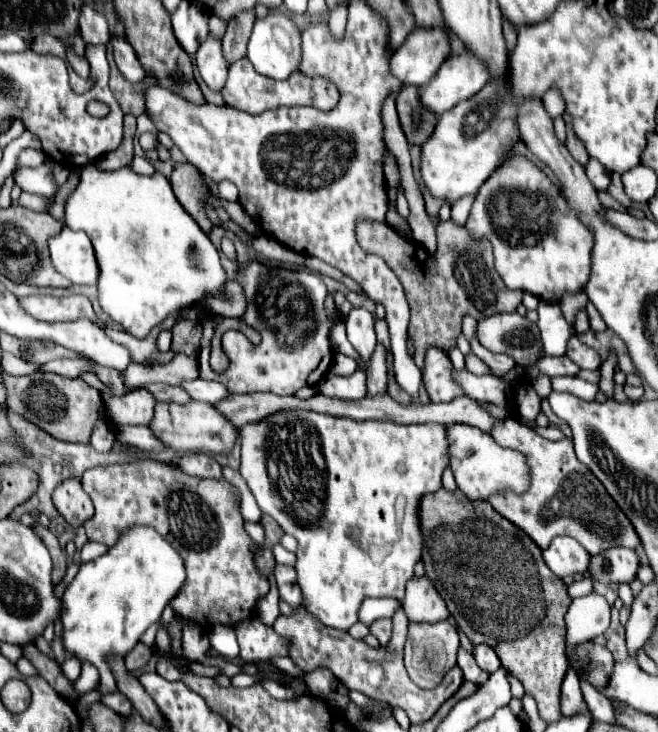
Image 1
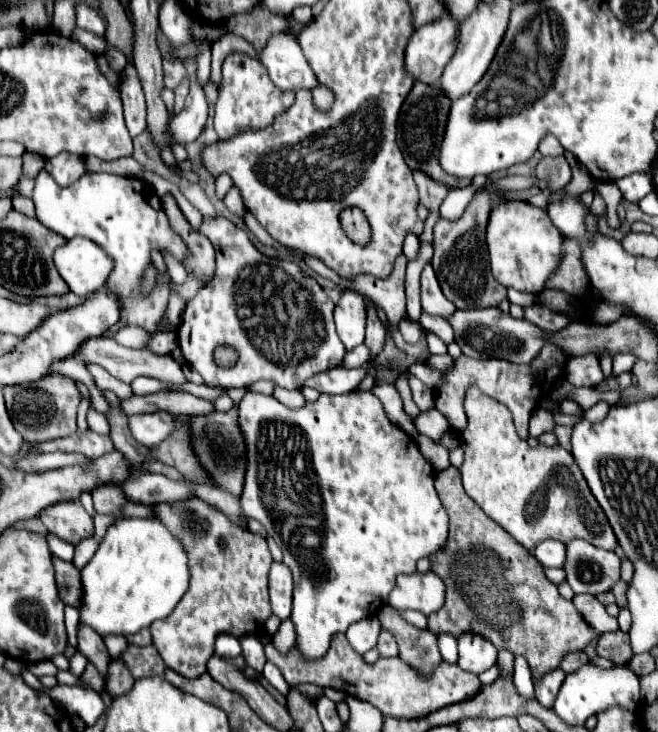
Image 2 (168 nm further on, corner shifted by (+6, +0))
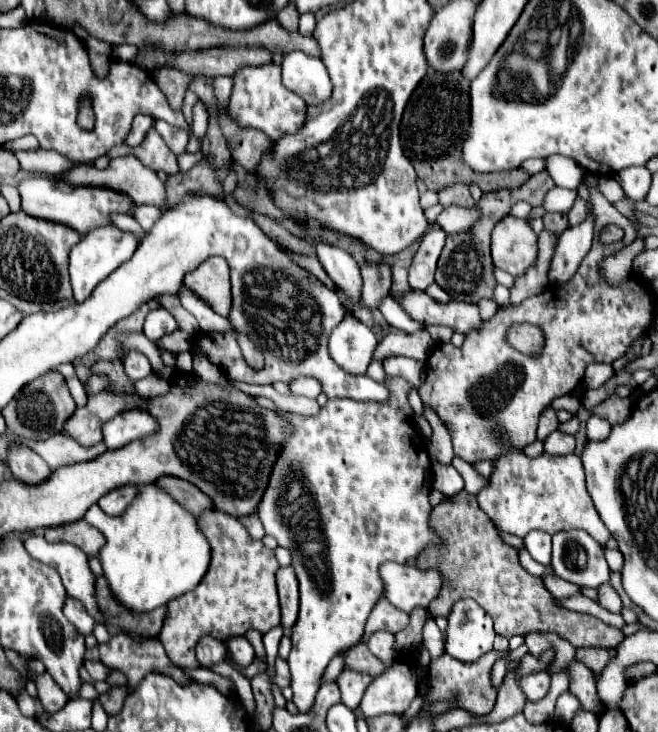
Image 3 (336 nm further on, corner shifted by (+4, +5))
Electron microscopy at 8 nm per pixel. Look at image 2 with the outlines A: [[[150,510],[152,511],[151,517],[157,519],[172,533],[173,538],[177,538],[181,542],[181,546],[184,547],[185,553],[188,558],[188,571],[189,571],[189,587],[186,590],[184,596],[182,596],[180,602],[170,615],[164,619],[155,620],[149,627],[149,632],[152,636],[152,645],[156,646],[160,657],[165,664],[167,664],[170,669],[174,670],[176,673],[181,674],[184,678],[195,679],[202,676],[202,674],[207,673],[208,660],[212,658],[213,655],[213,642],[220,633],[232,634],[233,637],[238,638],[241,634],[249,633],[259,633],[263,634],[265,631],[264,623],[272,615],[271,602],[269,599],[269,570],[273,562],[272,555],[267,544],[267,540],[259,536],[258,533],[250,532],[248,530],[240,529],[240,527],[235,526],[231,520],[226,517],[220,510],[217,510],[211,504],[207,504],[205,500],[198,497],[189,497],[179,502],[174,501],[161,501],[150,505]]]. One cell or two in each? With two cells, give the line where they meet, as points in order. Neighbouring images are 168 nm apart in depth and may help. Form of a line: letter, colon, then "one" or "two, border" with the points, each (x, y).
A: one

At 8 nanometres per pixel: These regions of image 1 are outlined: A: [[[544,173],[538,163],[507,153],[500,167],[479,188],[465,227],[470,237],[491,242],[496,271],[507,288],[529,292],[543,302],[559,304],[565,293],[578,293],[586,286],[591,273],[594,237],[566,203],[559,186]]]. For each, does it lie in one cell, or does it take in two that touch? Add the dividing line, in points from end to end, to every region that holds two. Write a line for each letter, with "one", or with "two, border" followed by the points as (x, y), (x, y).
A: one

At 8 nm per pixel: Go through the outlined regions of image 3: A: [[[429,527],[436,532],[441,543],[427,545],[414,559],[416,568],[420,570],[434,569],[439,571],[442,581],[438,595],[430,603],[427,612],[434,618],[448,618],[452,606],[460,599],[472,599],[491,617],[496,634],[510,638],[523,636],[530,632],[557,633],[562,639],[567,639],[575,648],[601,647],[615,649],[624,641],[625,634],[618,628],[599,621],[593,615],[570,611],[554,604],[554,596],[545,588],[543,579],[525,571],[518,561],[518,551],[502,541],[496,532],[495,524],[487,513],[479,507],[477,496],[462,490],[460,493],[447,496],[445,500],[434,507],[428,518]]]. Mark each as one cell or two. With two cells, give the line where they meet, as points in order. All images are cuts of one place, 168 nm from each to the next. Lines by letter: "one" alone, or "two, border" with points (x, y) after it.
A: one

